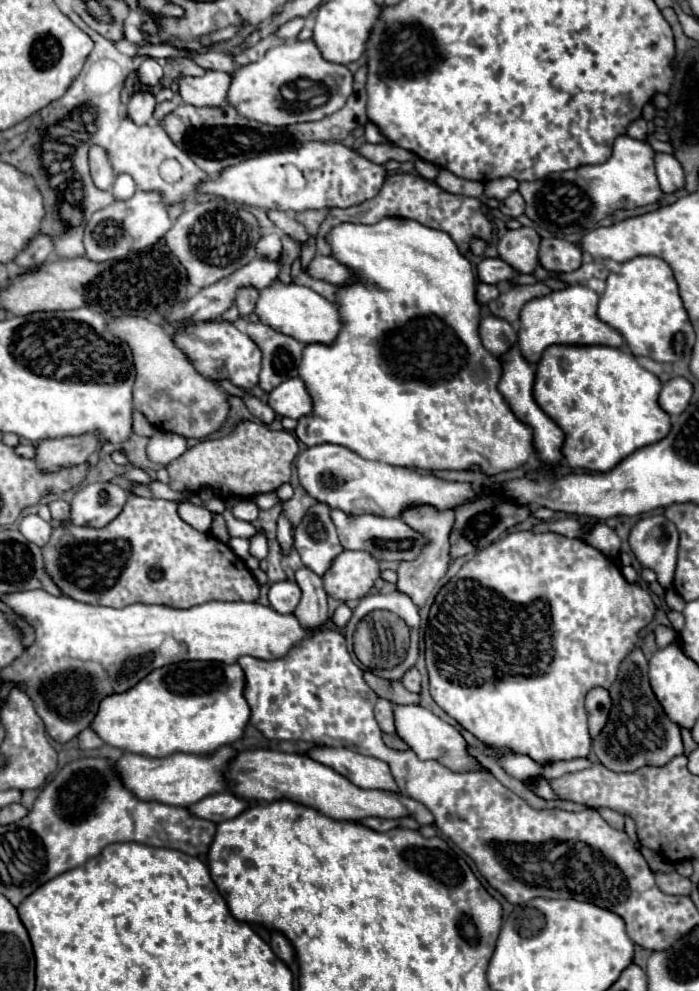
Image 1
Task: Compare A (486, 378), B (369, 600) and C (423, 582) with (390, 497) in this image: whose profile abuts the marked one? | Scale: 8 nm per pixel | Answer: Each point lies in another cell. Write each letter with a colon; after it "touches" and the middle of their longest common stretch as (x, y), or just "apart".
A: touches (359, 454)
B: apart
C: touches (424, 503)

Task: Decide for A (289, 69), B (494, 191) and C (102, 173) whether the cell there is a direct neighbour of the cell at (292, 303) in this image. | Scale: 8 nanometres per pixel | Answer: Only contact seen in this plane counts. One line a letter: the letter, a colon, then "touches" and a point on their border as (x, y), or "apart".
A: apart
B: apart
C: apart

